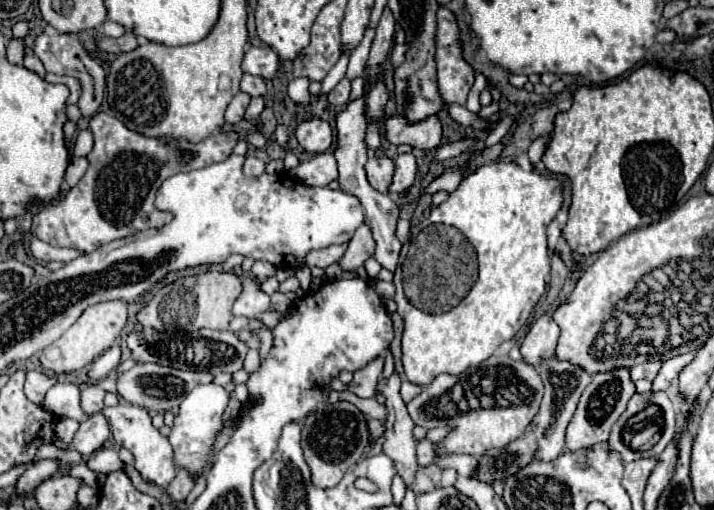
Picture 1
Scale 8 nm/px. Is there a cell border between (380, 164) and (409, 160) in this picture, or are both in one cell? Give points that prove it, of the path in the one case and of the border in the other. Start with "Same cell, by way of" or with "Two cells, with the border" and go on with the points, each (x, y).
Two cells, with the border (388, 194), (388, 188), (391, 184), (393, 173), (395, 170), (394, 160)

